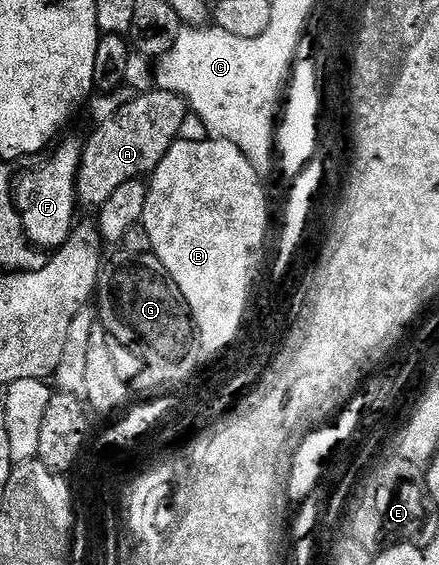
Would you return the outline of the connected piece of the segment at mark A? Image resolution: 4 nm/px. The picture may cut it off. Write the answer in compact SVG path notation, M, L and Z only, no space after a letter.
M154 89L132 97L134 99L130 103L123 104L110 119L98 125L89 140L84 140L77 177L77 201L82 208L100 209L107 197L119 189L119 185L152 176L159 161L163 161L171 145L178 142L182 134L180 131L185 127L187 104L181 95L174 91Z

